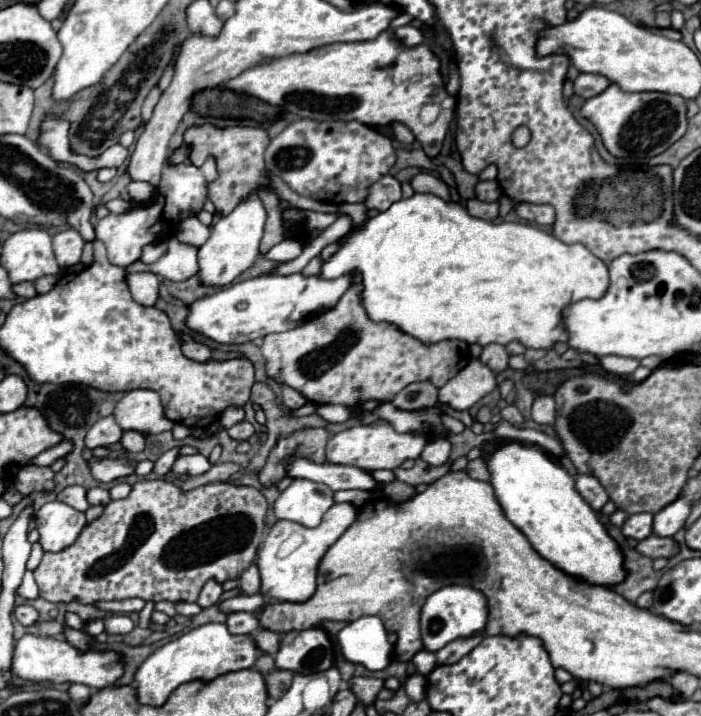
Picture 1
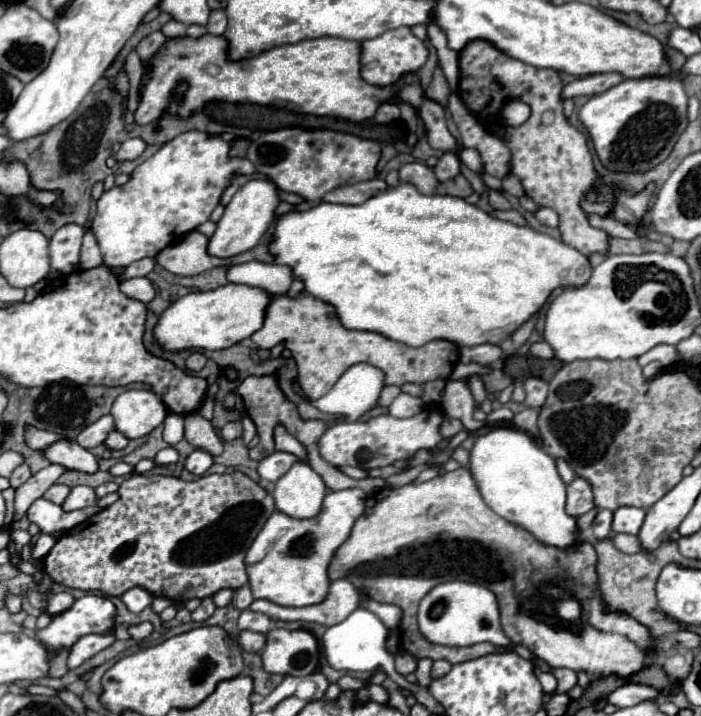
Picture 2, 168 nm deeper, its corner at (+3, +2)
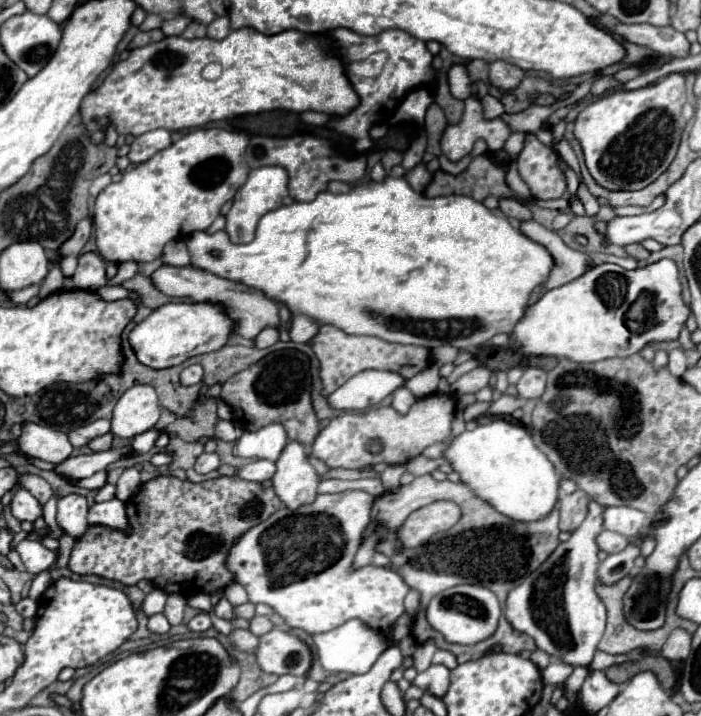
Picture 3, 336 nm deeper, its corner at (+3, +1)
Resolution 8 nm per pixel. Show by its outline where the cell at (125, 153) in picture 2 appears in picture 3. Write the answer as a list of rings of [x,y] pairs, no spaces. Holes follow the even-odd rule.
[[[153,130],[147,134],[141,134],[133,140],[131,148],[129,148],[129,160],[133,164],[141,164],[147,162],[149,158],[153,158],[157,152],[165,150],[171,144],[171,132],[169,130]]]

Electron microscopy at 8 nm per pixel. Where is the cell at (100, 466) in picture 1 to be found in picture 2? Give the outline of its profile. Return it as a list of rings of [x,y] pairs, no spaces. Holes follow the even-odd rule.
[[[69,441],[53,443],[51,447],[45,449],[45,457],[51,463],[63,465],[63,467],[73,469],[73,471],[81,471],[81,473],[89,473],[89,475],[99,471],[99,459],[75,441],[71,441],[71,443]]]

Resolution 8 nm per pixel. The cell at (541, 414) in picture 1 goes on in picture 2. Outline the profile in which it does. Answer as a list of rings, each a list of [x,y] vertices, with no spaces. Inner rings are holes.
[[[529,377],[523,381],[523,385],[525,385],[525,393],[527,393],[527,399],[523,405],[531,407],[531,409],[541,409],[543,401],[547,401],[547,383],[543,379]]]

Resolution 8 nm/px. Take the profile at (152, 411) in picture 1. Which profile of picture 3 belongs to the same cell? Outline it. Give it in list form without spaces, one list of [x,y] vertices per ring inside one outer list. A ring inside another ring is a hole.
[[[137,384],[117,400],[111,418],[111,432],[121,438],[133,438],[153,428],[157,420],[159,400],[153,386]]]

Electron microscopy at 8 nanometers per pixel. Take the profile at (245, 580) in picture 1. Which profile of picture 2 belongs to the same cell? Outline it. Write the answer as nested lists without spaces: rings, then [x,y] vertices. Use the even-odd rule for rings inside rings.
[[[243,585],[243,587],[239,587],[239,589],[235,589],[235,595],[233,595],[233,605],[237,607],[237,609],[247,609],[249,605],[251,605],[251,601],[253,601],[253,593],[251,593],[251,587],[249,585]]]

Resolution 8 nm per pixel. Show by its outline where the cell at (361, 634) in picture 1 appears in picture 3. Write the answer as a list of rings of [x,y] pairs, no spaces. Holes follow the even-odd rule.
[[[349,620],[339,628],[333,628],[333,630],[323,632],[323,634],[315,634],[313,642],[317,646],[321,666],[327,672],[335,672],[335,674],[339,674],[339,672],[345,672],[345,674],[363,674],[363,672],[367,672],[375,664],[379,654],[389,646],[389,642],[383,634],[375,632],[373,628],[369,628],[361,620]]]

